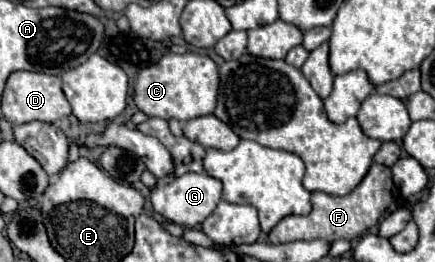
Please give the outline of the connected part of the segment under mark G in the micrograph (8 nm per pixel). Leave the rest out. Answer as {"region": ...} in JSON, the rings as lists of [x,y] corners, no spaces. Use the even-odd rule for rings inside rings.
{"region":[[[185,173],[181,177],[175,177],[171,183],[163,187],[155,187],[151,193],[153,209],[167,221],[183,225],[183,227],[195,227],[201,225],[207,215],[217,207],[221,201],[221,181],[215,177],[209,177],[207,173]]]}

